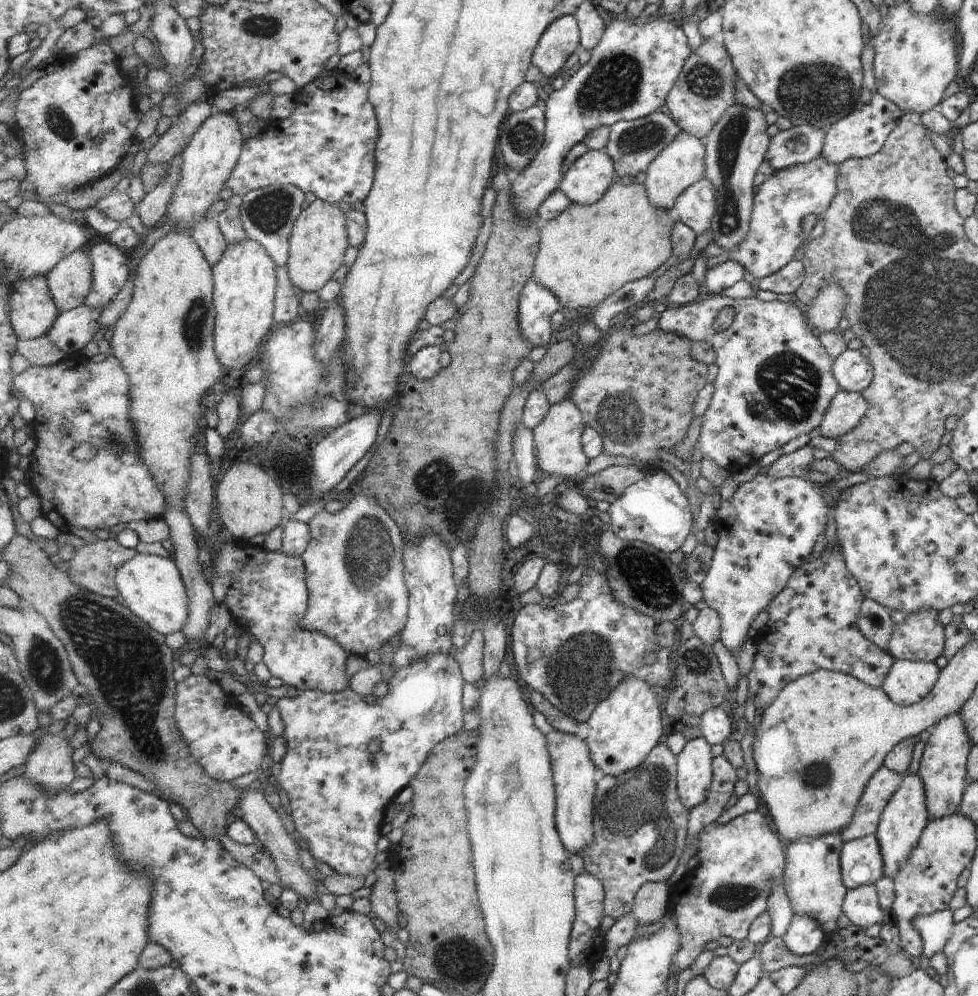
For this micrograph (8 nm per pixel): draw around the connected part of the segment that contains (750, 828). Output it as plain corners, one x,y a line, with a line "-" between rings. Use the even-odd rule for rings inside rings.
750,811
743,815
740,815
732,820
730,820
726,824
718,824
712,822
705,826
698,833
698,850
694,856
699,858
698,865
691,870
692,878
690,878
690,882
687,883
687,888
685,892
682,892
680,896
678,896
677,902
672,902
670,906
670,912
668,912
668,916
676,918
678,920
678,928
680,928
680,934
682,934
682,948
680,948
680,952
677,952
676,958
674,958
674,962
672,962
672,974
675,976
676,980
679,978
680,973
683,970
692,968
692,964
694,964
694,960
696,958
692,958
692,954
698,954
700,952
700,948
704,946
704,942
710,942
710,940
717,940
718,936
728,936
728,938
732,938
732,940
744,940
747,939
748,936
748,927
760,914
764,914
767,912
767,898
772,894
772,888
770,888
770,882
774,880
776,884
780,884
780,886
784,886
784,880
782,880
782,876
784,876
784,866
786,866
786,857
785,857
785,844
779,837
779,834
774,829
771,820
767,816
766,813
762,814
759,811

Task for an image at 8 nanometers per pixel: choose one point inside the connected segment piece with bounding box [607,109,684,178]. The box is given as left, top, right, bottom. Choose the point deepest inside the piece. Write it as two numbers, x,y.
635,145

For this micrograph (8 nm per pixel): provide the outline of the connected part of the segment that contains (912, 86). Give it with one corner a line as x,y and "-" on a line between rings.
908,1
890,5
887,10
886,16
882,16
882,22
878,26
878,34
872,40
876,52
873,65
877,92
905,113
924,114
944,100
944,90
952,80
958,78
959,58
954,43
956,21
944,18
942,8
937,8
932,14
914,14

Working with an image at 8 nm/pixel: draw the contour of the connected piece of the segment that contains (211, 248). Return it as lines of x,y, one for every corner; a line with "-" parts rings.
217,217
204,218
200,226
194,226
192,233
196,237
196,242
199,242
200,248
204,250
204,254
207,254
212,266
218,267
222,258
226,256
229,242
224,230
220,228

